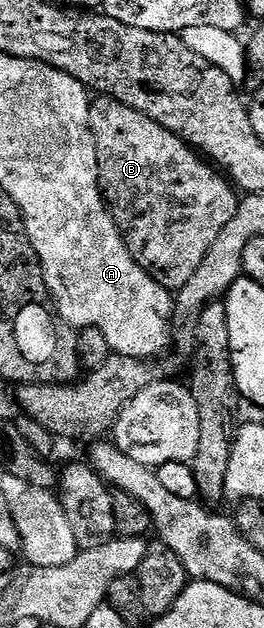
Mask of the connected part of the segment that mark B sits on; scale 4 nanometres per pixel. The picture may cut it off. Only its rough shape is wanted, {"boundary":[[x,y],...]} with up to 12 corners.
{"boundary":[[110,97],[90,104],[105,208],[180,291],[236,215],[234,186]]}

